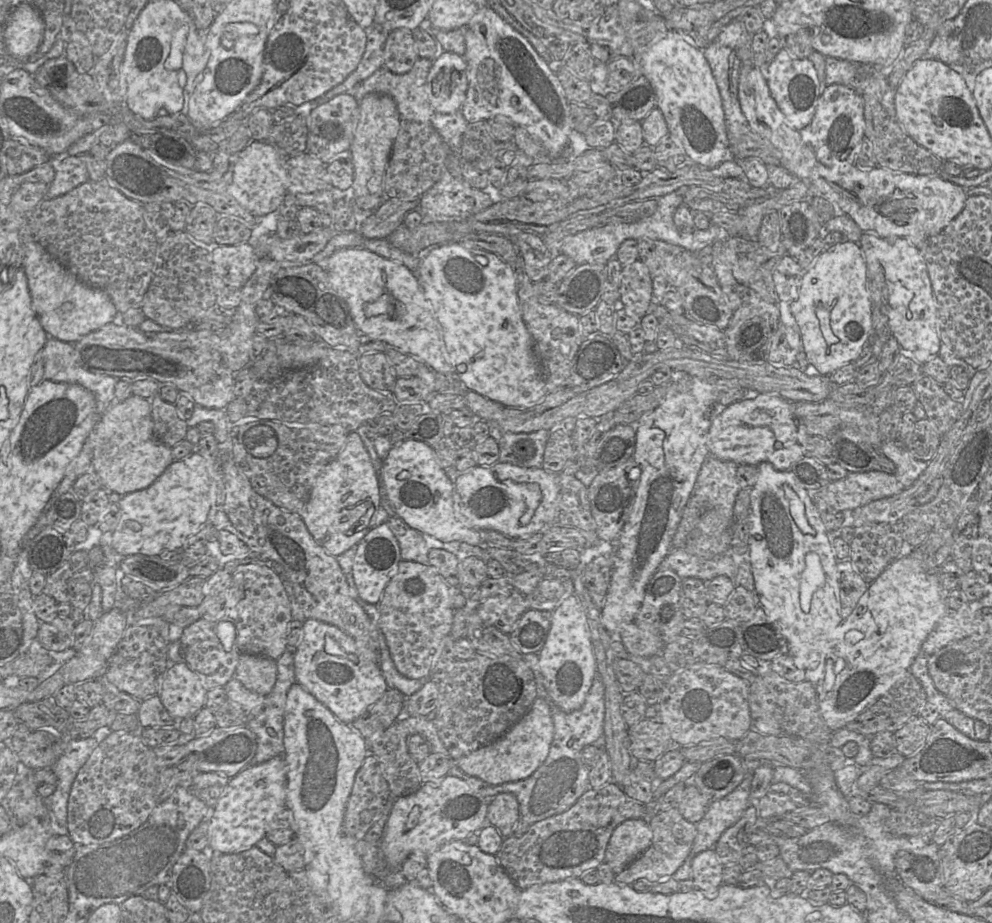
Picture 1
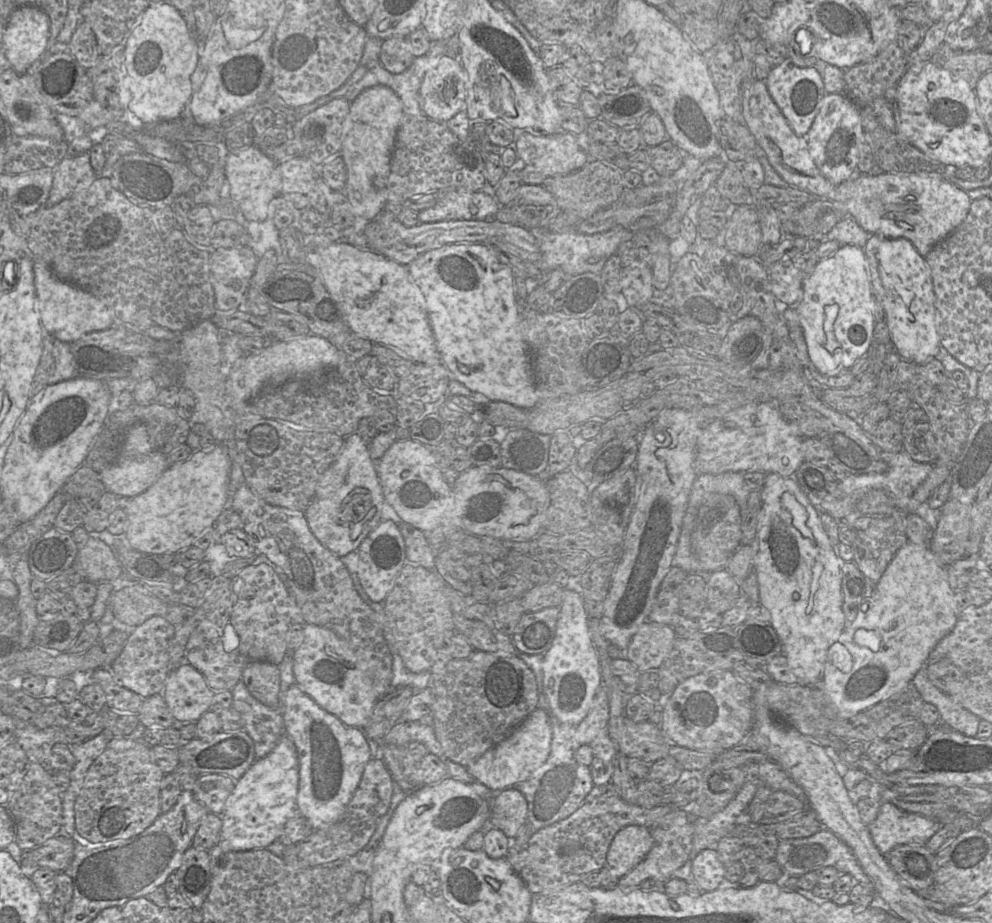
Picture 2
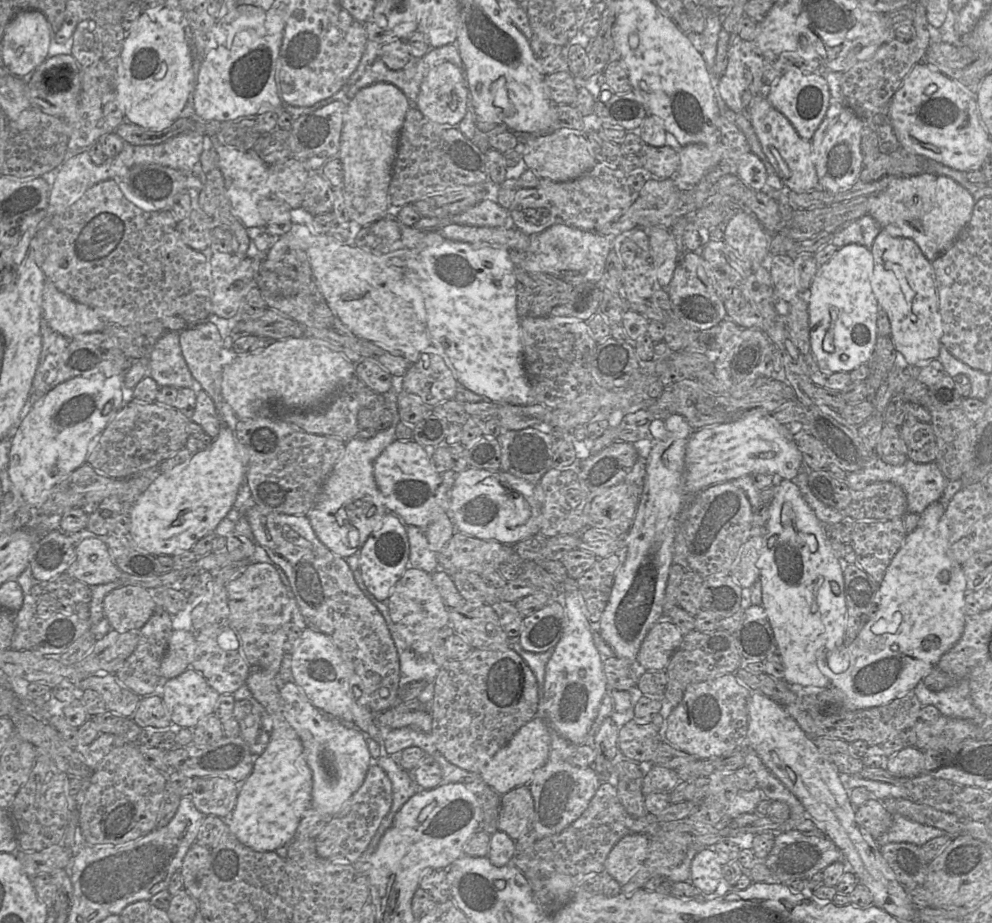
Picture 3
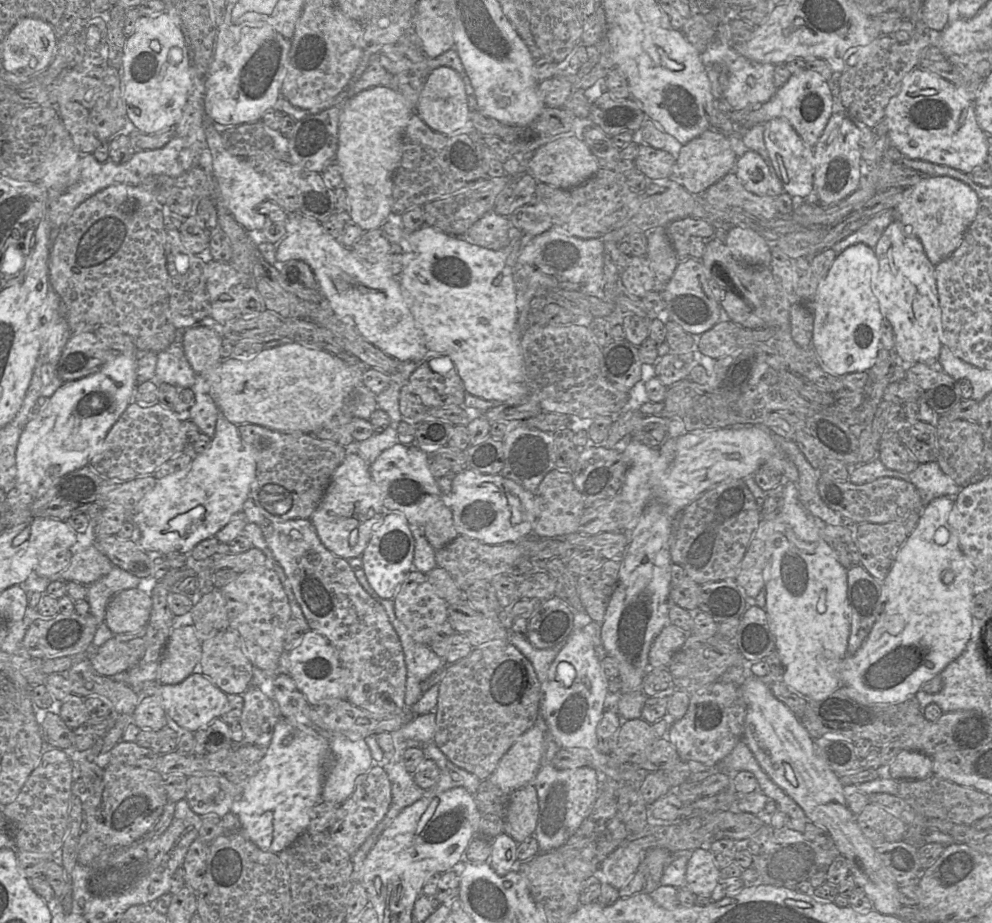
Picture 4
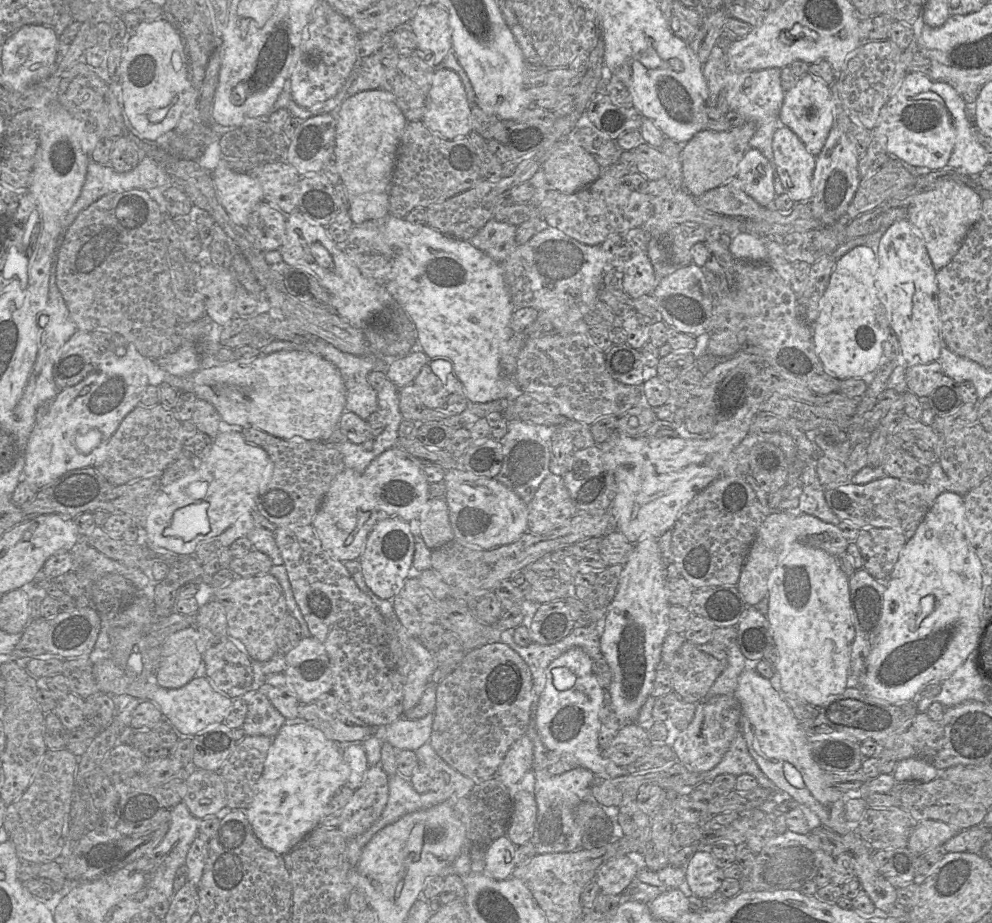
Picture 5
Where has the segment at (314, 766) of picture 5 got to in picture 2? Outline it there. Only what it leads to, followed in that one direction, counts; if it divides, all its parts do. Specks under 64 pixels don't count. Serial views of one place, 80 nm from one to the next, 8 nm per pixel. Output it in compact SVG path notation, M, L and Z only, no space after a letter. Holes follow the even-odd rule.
M249 660L241 681L261 703L275 707L280 704L279 666L261 660ZM283 735L273 750L263 758L256 759L244 775L235 781L234 789L225 802L221 813L222 827L220 844L231 851L265 849L279 839L286 822L296 813L299 786L299 763L296 748L292 740Z

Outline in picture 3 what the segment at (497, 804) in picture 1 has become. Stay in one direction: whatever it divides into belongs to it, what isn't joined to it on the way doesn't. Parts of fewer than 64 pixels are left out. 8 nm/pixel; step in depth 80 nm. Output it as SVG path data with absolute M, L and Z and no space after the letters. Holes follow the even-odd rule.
M527 785L501 795L498 831L505 832L516 841L531 827L533 810L534 802Z

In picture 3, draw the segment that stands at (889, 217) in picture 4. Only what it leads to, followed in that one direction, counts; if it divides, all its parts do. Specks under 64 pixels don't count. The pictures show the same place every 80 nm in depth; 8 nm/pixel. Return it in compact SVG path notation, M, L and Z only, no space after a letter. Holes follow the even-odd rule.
M866 214L837 230L831 243L838 249L848 244L860 244L871 249L875 238L881 230L882 228L876 220Z

